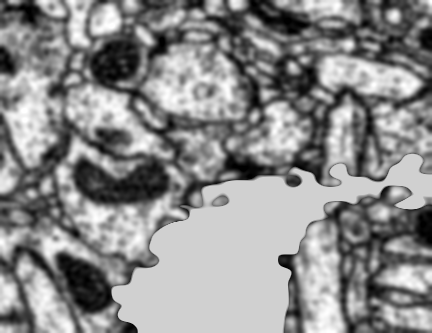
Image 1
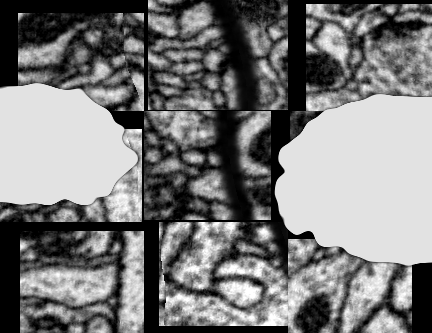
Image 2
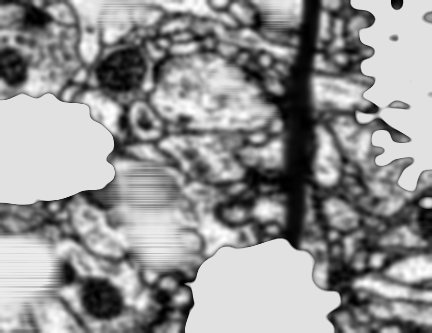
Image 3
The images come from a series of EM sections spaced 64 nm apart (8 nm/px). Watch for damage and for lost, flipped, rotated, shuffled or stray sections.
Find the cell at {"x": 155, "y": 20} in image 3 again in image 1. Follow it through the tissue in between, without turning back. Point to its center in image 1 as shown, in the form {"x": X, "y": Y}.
{"x": 134, "y": 6}

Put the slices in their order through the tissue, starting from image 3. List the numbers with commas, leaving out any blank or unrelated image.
3, 1, 2

